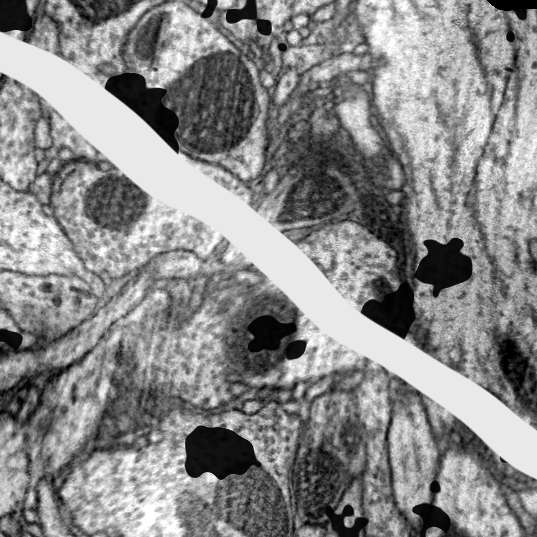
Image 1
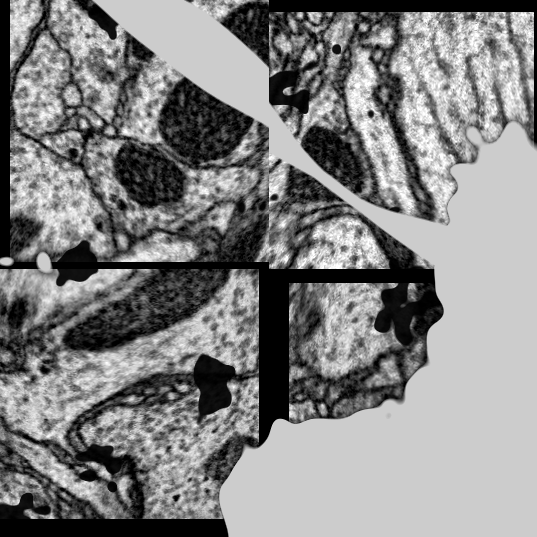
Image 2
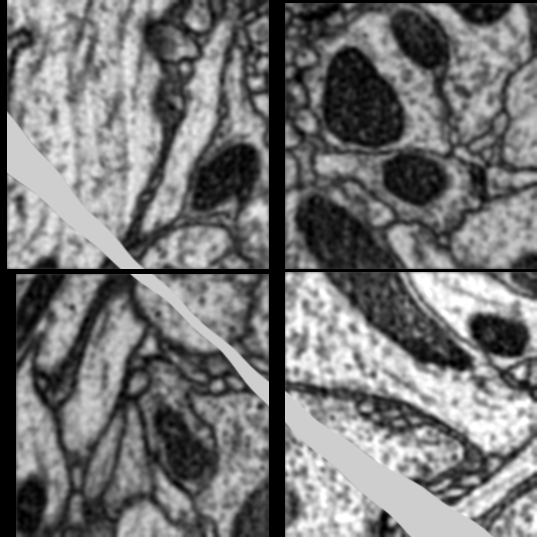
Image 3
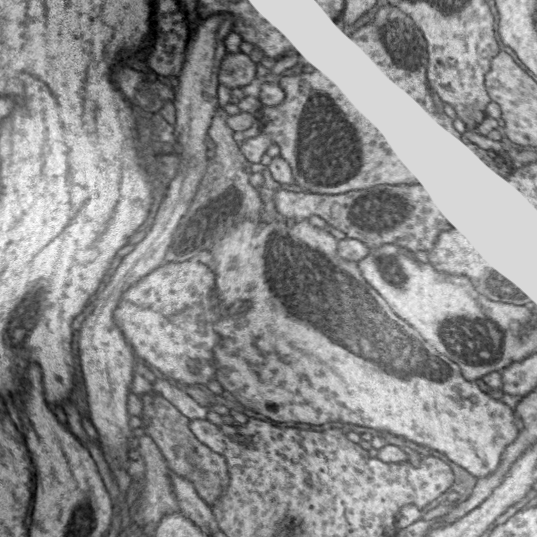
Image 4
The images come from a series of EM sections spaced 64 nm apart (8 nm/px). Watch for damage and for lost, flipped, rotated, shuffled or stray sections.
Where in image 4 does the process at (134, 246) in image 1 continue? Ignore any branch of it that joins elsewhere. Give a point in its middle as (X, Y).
(406, 216)

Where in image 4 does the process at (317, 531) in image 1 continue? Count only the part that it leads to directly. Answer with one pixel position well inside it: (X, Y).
(187, 496)

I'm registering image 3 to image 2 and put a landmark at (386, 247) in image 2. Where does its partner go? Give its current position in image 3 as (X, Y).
(156, 237)

